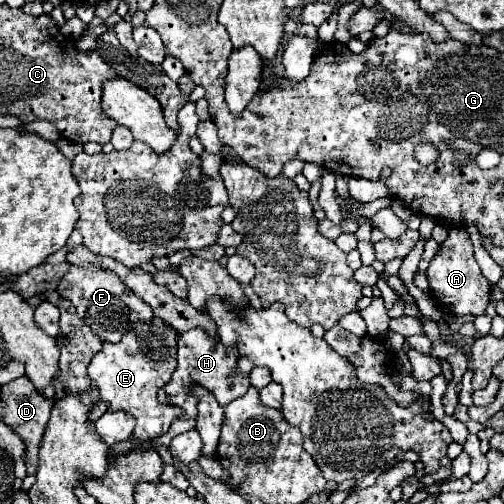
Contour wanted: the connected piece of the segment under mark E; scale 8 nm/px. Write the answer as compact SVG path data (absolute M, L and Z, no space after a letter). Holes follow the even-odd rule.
M158 319L154 325L138 325L136 333L126 333L122 343L104 343L102 349L94 355L88 365L88 375L100 391L100 399L108 405L110 411L128 411L136 417L136 427L130 437L134 443L144 443L166 433L172 421L182 415L182 409L162 405L156 399L156 393L166 385L176 369L176 333L166 329ZM164 351L174 351L166 361L156 361L150 355L166 355Z

